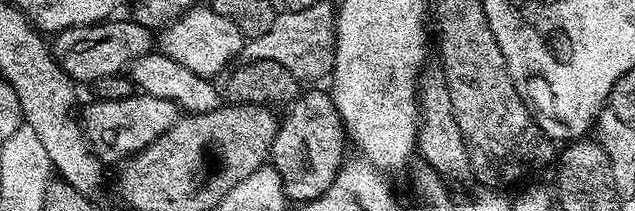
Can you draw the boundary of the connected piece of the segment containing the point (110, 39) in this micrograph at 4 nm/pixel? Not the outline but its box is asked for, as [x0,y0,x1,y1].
[51,20,154,84]

